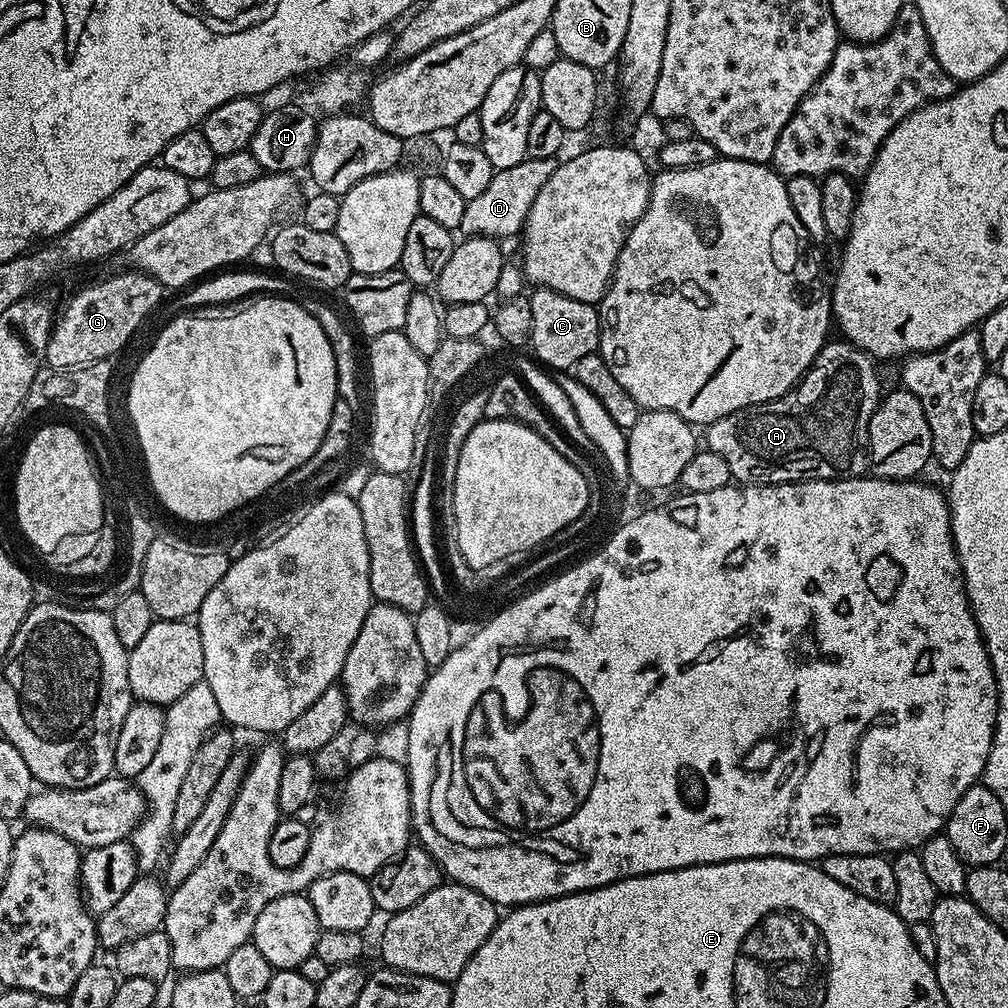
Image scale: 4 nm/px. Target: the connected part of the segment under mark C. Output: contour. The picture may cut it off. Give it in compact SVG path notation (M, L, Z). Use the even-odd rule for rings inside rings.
M543 286L535 289L536 293L528 296L530 302L530 322L532 323L532 339L530 348L536 351L535 359L541 365L552 370L570 370L578 358L586 358L586 354L597 351L600 347L600 314L597 305L578 302L566 294L558 294Z

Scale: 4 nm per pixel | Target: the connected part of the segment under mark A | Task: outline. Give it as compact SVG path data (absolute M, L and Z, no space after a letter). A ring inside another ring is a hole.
M837 338L831 342L825 343L824 349L814 358L812 367L804 373L799 384L793 391L788 392L785 396L780 396L777 400L771 400L765 404L755 404L749 408L742 410L734 410L730 414L726 414L722 418L718 418L714 423L707 425L708 444L707 451L714 454L722 454L722 458L726 458L726 466L730 466L730 474L733 481L739 482L741 485L750 484L790 484L797 480L838 480L841 478L860 478L869 471L870 461L868 459L868 427L870 426L870 418L874 414L876 405L882 399L882 391L880 392L880 380L876 377L876 368L873 357L863 352L861 348L855 348L854 345L845 342L843 339Z

